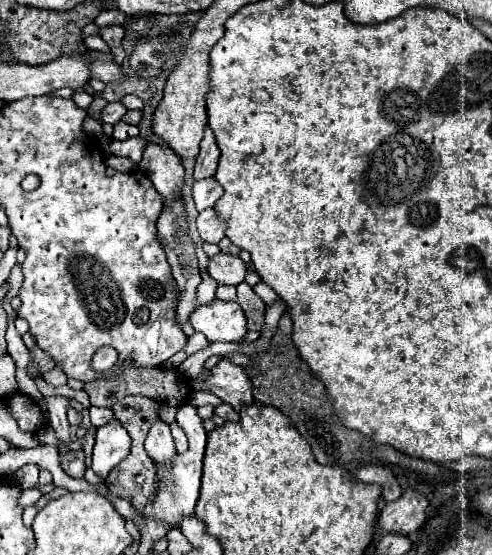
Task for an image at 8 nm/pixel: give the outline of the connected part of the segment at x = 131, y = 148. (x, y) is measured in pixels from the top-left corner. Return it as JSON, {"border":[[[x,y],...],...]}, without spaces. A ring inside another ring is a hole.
{"border":[[[137,136],[137,138],[127,138],[127,140],[123,140],[123,142],[113,140],[111,146],[107,148],[107,152],[113,154],[113,156],[125,156],[125,158],[129,158],[131,162],[139,164],[141,158],[143,158],[145,144],[147,144],[147,140],[143,140],[141,136]]]}

